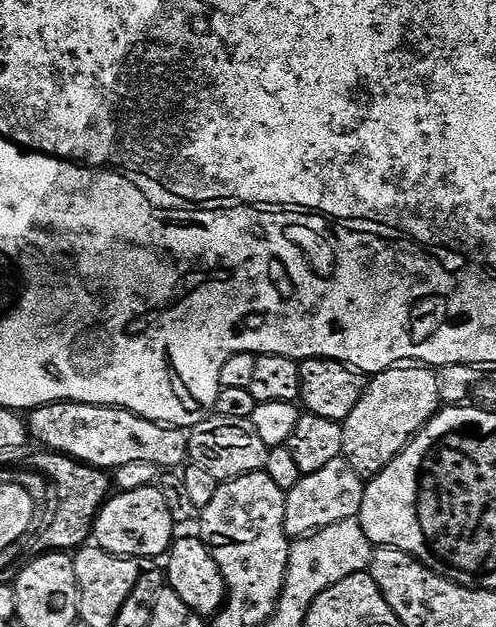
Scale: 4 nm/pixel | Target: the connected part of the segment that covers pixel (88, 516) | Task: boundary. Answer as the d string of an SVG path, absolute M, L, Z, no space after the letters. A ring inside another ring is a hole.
M53 452L45 454L39 455L31 462L31 466L37 473L44 474L46 479L51 480L55 498L57 494L57 508L47 528L47 542L51 545L48 547L55 550L80 549L92 537L93 522L97 513L110 497L110 475L106 471L90 468L85 464L73 464L70 470L65 470L61 474L62 459Z

